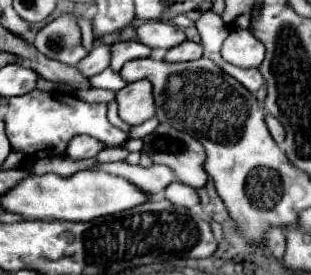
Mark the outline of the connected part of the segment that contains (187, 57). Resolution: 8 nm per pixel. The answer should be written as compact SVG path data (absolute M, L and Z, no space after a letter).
M185 41L177 47L171 47L167 53L165 53L165 61L167 63L185 63L185 61L195 61L195 59L201 59L203 57L203 49L199 43L193 43L193 41Z

